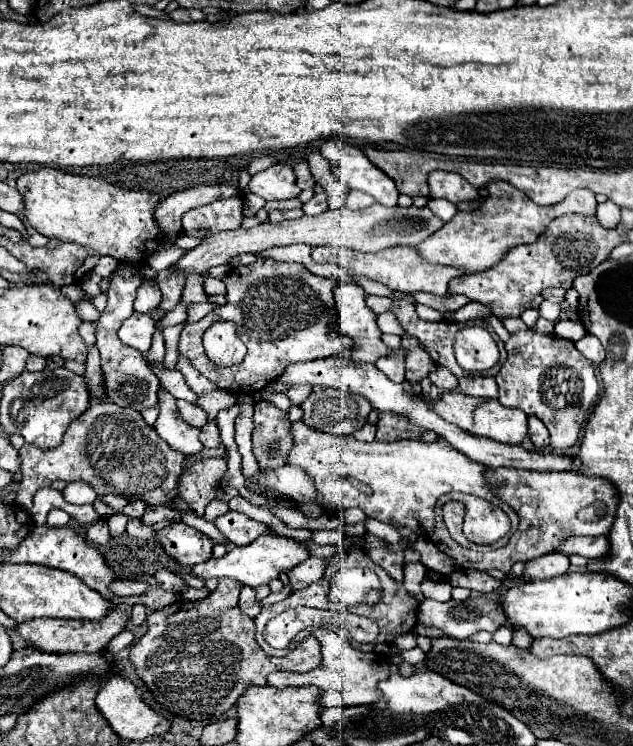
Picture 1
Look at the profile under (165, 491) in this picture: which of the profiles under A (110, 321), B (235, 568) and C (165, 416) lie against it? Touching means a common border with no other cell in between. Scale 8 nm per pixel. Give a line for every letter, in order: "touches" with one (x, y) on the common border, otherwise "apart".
A: touches (113, 402)
B: apart
C: touches (166, 442)

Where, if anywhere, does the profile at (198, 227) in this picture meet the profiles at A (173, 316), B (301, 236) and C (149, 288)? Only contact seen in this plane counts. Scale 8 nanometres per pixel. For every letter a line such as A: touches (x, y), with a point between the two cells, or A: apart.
A: apart
B: touches (223, 231)
C: apart

